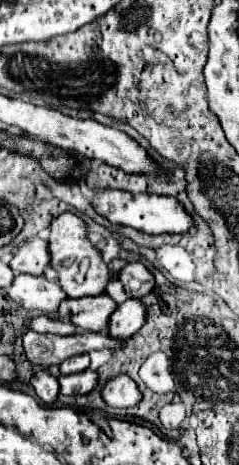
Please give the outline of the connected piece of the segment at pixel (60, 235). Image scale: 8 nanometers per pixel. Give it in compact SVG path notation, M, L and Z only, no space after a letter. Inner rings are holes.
M62 213L50 223L50 237L48 237L48 251L50 251L50 267L58 273L58 283L68 297L86 297L86 295L98 295L106 289L110 283L108 265L102 261L100 251L88 241L86 237L86 223L82 217L74 213ZM82 261L88 261L88 269L84 277L78 277Z

